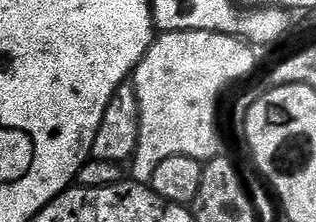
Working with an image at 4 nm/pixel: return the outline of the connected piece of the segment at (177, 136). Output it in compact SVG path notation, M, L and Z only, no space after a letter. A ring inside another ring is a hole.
M168 32L167 34L159 33L154 39L154 43L148 48L148 52L144 56L144 60L140 60L140 64L135 68L132 75L132 85L136 88L136 96L140 104L140 136L136 144L136 152L132 161L129 163L128 170L132 173L133 181L139 184L149 184L152 180L152 172L156 172L156 168L162 161L168 160L168 156L192 156L192 160L203 164L212 158L219 157L222 146L222 138L218 135L218 97L222 94L225 86L230 86L233 82L238 82L241 78L246 78L254 70L254 53L255 47L251 43L242 41L241 38L233 38L227 34L220 32Z

